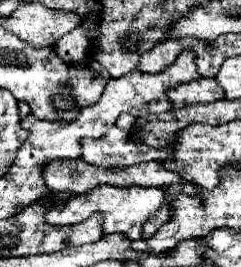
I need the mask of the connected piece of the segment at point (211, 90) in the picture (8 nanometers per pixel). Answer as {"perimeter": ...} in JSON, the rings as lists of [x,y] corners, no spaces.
{"perimeter":[[[202,77],[198,81],[180,85],[174,91],[168,91],[168,97],[174,101],[174,107],[182,107],[188,103],[210,103],[216,99],[224,99],[224,91],[216,87],[214,79]]]}

